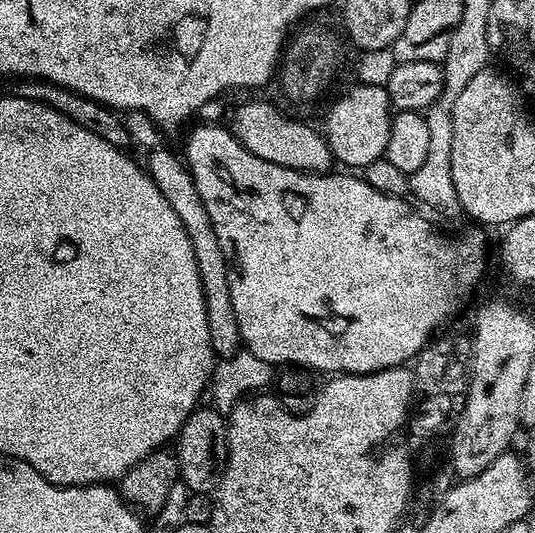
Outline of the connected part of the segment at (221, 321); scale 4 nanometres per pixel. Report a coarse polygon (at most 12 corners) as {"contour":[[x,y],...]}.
{"contour":[[167,147],[145,170],[185,225],[201,277],[209,345],[243,347],[227,262],[191,170]]}

